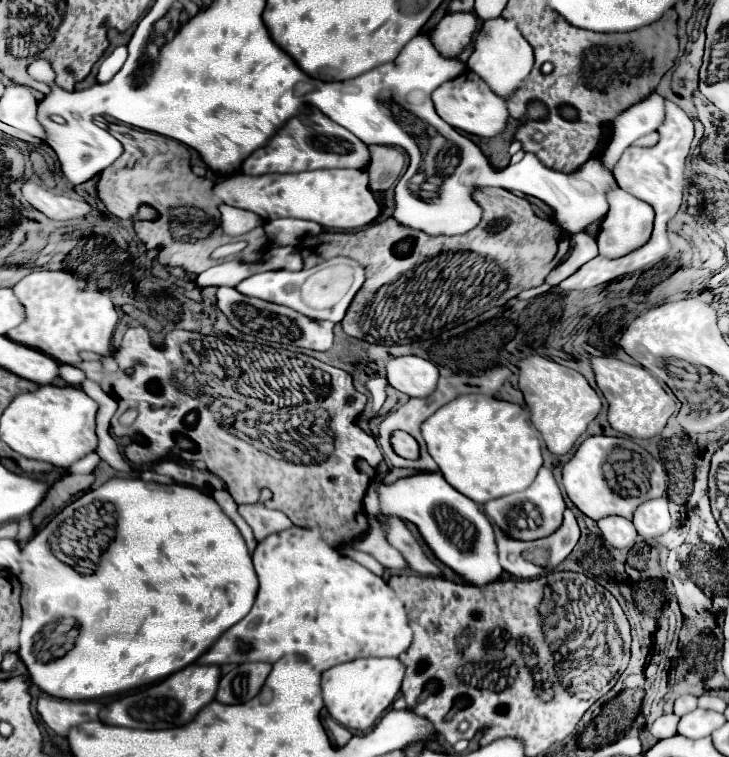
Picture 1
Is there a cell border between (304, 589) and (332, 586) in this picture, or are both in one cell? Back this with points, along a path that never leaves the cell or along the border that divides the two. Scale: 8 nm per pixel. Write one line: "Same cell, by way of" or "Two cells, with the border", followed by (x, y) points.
Same cell, by way of (318, 597)

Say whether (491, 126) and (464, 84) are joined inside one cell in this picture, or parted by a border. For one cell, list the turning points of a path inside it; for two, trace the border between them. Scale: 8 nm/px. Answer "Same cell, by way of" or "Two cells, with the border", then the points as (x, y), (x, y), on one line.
Same cell, by way of (485, 100)

